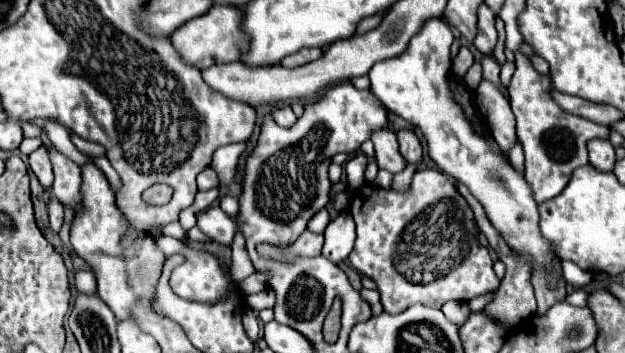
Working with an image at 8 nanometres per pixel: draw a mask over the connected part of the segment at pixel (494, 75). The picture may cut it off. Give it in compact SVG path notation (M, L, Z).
M483 57L483 59L481 59L481 65L483 65L483 79L487 79L487 81L499 85L499 89L507 95L507 91L503 89L501 81L499 81L499 71L501 71L501 67L499 67L491 57Z

